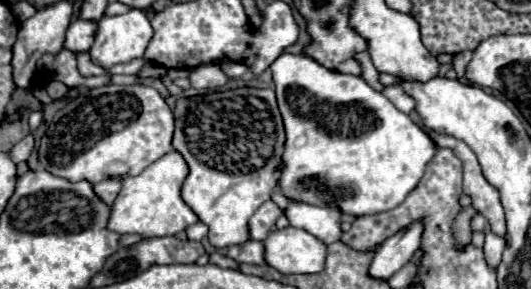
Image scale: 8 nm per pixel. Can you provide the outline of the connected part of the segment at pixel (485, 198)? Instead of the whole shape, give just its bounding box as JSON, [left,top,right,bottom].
[409,111,505,235]

